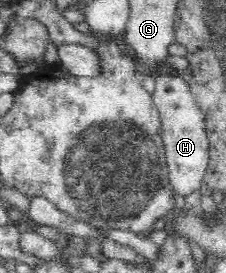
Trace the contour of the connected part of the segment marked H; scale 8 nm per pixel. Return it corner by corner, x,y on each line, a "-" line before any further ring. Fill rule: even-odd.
171,67
160,78
155,79
154,100
158,115
161,119
163,148
167,166
167,182
177,201
182,201
190,193
201,188
201,182
207,169
207,149
209,142
206,132
202,130
202,112
190,98
190,90
186,82
175,76
176,70

